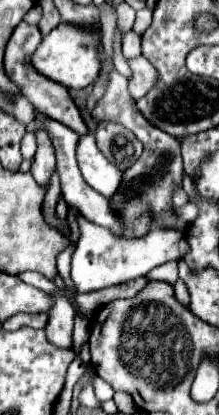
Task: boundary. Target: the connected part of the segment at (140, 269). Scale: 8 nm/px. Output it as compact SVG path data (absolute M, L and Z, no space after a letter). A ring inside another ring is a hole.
M78 214L78 228L80 228L80 240L72 256L72 272L70 272L76 294L94 292L106 286L114 286L146 276L152 268L170 260L182 260L184 254L188 254L188 240L180 230L152 228L144 238L126 240L126 238L116 238L108 230L88 222L82 214Z

